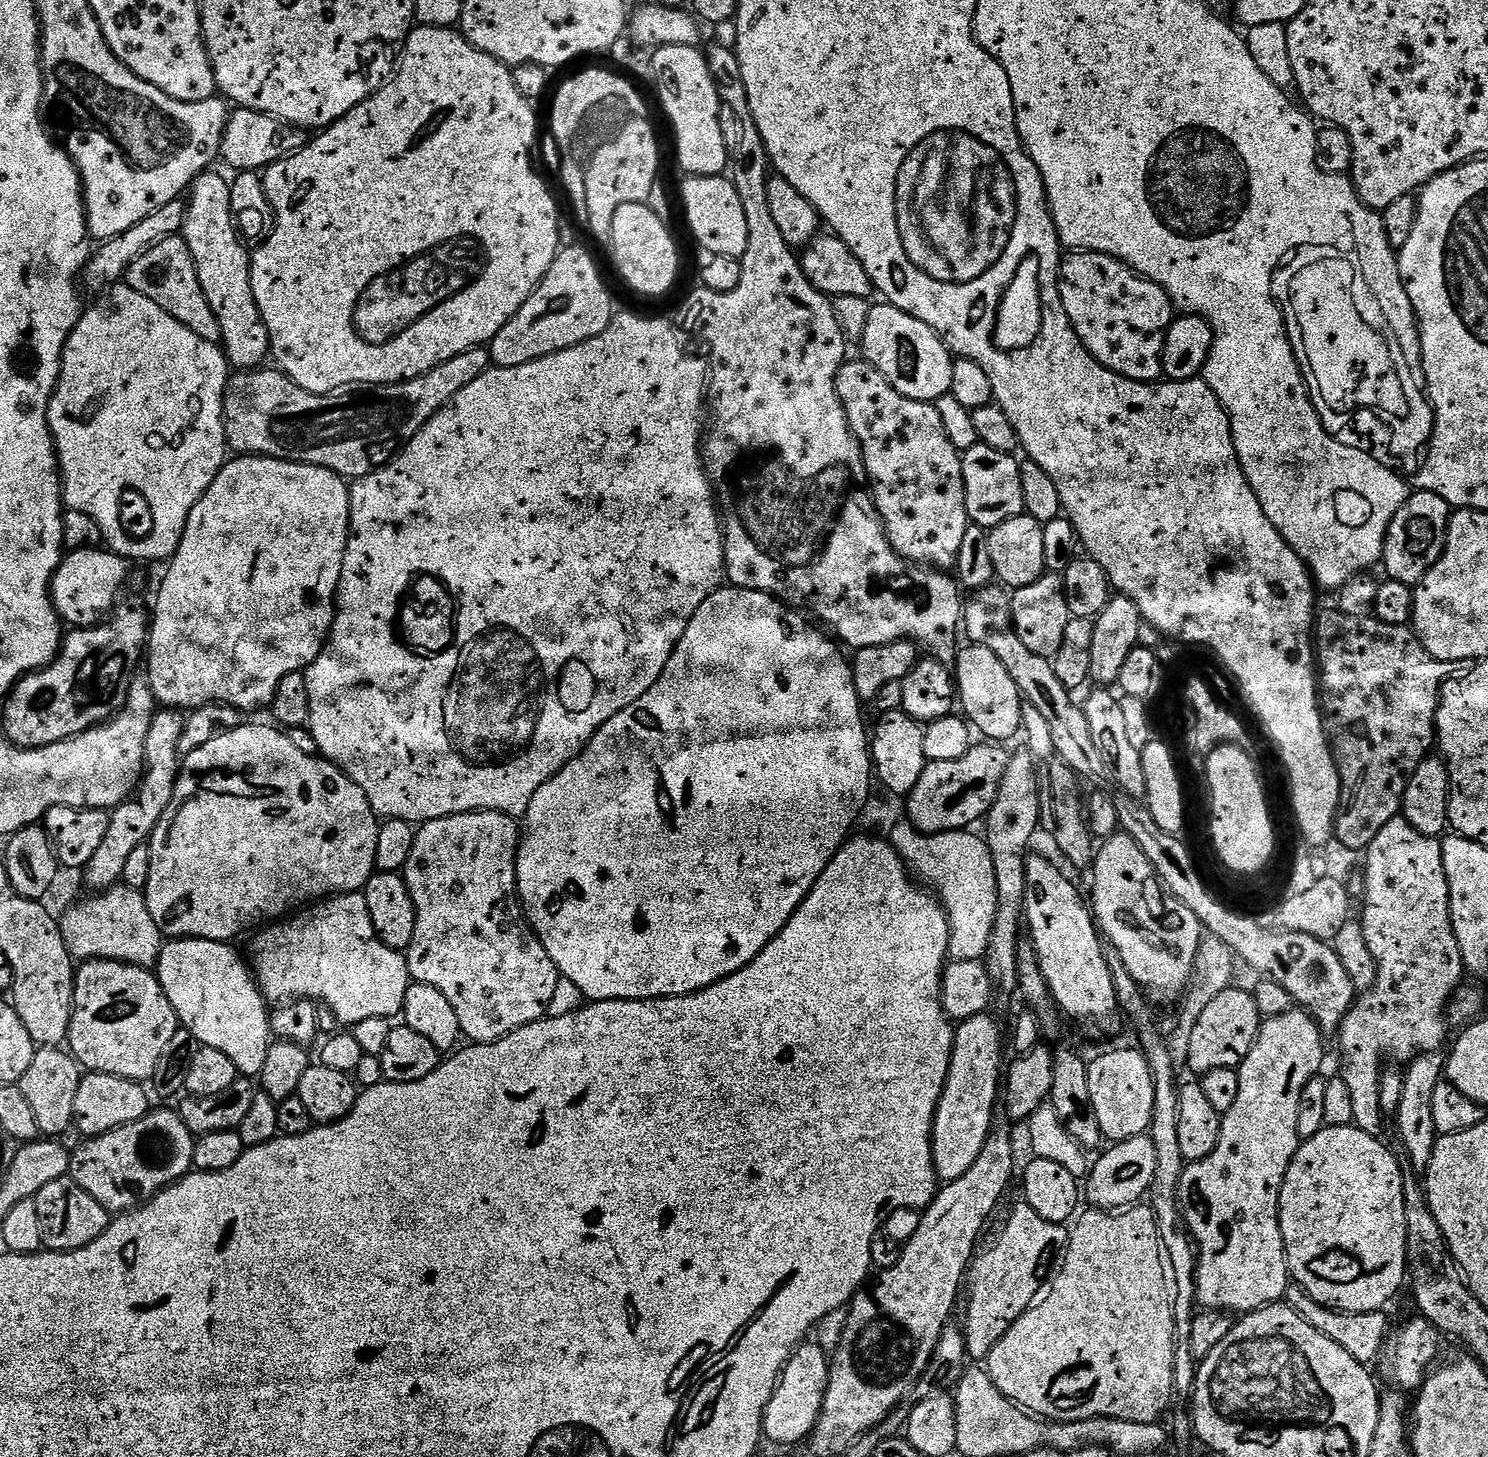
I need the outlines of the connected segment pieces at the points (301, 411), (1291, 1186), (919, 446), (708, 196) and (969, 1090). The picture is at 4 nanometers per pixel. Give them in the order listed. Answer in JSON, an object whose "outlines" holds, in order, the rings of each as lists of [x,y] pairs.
{"outlines":[[[[487,347],[471,348],[444,364],[439,364],[425,376],[404,380],[401,384],[381,384],[360,390],[357,396],[329,394],[319,396],[302,390],[288,376],[279,370],[240,370],[228,381],[224,392],[224,436],[228,447],[236,454],[253,456],[273,456],[276,460],[288,460],[292,464],[313,464],[345,478],[368,476],[378,468],[383,468],[399,453],[400,449],[452,401],[458,390],[466,390],[474,378],[490,367],[490,352]]],[[[1355,1126],[1346,1128],[1325,1127],[1314,1138],[1303,1141],[1286,1170],[1286,1178],[1280,1191],[1280,1229],[1288,1259],[1291,1279],[1304,1289],[1314,1302],[1332,1308],[1336,1312],[1379,1312],[1387,1309],[1400,1287],[1405,1287],[1408,1263],[1408,1231],[1406,1230],[1406,1206],[1404,1205],[1404,1172],[1396,1156],[1383,1144],[1383,1139],[1366,1134]]],[[[863,358],[849,359],[841,366],[836,376],[836,389],[852,434],[860,443],[872,496],[890,546],[903,560],[911,563],[937,570],[955,569],[958,550],[962,550],[962,538],[966,538],[966,530],[970,526],[966,486],[962,478],[964,461],[954,442],[950,442],[946,426],[942,426],[942,414],[938,414],[935,403],[898,394],[898,390],[886,382],[884,375]]],[[[727,175],[688,176],[680,188],[684,199],[684,216],[692,236],[705,248],[705,253],[713,256],[743,257],[748,235],[746,234],[746,214],[742,210],[742,198],[734,190]]],[[[992,1014],[961,1020],[955,1025],[950,1070],[932,1123],[932,1157],[941,1181],[962,1178],[978,1162],[978,1154],[982,1154],[986,1138],[992,1133],[992,1115],[996,1108],[998,1112],[998,1093],[1002,1088],[1004,1044],[1006,1048],[1006,1036],[1004,1040],[1000,1024]]]]}

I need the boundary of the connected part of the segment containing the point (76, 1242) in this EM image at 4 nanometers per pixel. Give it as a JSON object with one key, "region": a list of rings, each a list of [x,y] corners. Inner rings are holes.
{"region":[[[71,1175],[49,1182],[38,1190],[35,1196],[38,1206],[38,1218],[42,1229],[44,1248],[50,1252],[73,1252],[82,1250],[82,1246],[90,1246],[106,1229],[110,1223],[110,1213],[98,1202],[98,1198],[90,1198],[82,1186],[73,1180]]]}

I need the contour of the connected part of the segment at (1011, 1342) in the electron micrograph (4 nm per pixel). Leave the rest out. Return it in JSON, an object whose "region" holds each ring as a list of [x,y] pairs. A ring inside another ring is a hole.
{"region":[[[1133,1206],[1117,1212],[1088,1210],[1088,1213],[1084,1217],[1082,1216],[1071,1225],[1068,1247],[1064,1249],[1062,1259],[1058,1264],[1060,1273],[1057,1274],[1056,1281],[1054,1281],[1055,1276],[1051,1281],[1053,1284],[1052,1289],[1050,1289],[1051,1284],[1047,1289],[1048,1297],[1046,1297],[1046,1292],[1043,1299],[1033,1304],[1031,1308],[1027,1308],[1022,1314],[1022,1318],[1018,1318],[1018,1322],[1014,1322],[1014,1326],[1010,1326],[1010,1330],[1006,1330],[1002,1342],[998,1342],[998,1346],[994,1346],[994,1350],[990,1350],[986,1361],[986,1371],[990,1374],[994,1386],[998,1386],[998,1390],[1002,1390],[1002,1394],[1006,1394],[1008,1400],[1019,1404],[1025,1412],[1049,1422],[1069,1424],[1079,1420],[1099,1420],[1101,1416],[1112,1416],[1116,1420],[1155,1424],[1161,1419],[1160,1415],[1164,1411],[1166,1411],[1165,1413],[1169,1411],[1168,1403],[1173,1403],[1172,1372],[1176,1361],[1176,1327],[1172,1313],[1174,1296],[1170,1291],[1169,1277],[1166,1275],[1166,1257],[1160,1247],[1156,1216],[1148,1206]]]}

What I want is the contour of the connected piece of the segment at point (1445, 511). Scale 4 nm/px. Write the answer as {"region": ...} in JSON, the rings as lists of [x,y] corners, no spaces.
{"region":[[[1416,490],[1409,495],[1398,514],[1394,514],[1384,539],[1382,568],[1388,571],[1387,579],[1413,586],[1419,584],[1422,577],[1432,569],[1434,562],[1438,562],[1446,546],[1449,515],[1448,503],[1438,498],[1438,494]]]}

